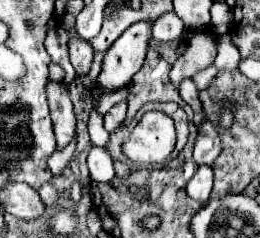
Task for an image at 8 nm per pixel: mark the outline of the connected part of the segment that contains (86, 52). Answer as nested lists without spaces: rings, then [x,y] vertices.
[[[72,37],[68,41],[68,51],[70,51],[70,63],[76,69],[76,77],[84,77],[90,73],[90,65],[94,59],[94,49],[88,41],[80,37]]]

